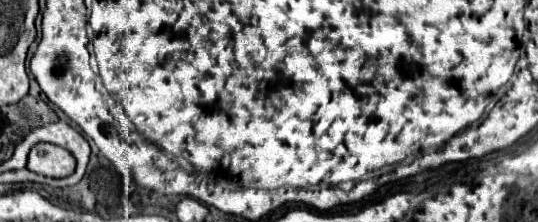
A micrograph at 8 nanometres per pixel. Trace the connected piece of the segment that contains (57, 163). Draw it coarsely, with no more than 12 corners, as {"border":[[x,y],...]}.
{"border":[[38,143],[26,167],[32,173],[60,179],[76,161],[58,145]]}

